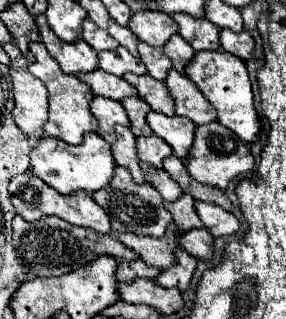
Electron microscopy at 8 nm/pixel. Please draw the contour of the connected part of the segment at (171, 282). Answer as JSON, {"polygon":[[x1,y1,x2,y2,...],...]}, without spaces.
{"polygon":[[177,248,175,260,177,262,171,268,161,270,153,282,163,288,179,288,181,292,185,292,185,290,189,290,189,282,195,272,197,258,191,258,191,254,187,254,183,248]]}

